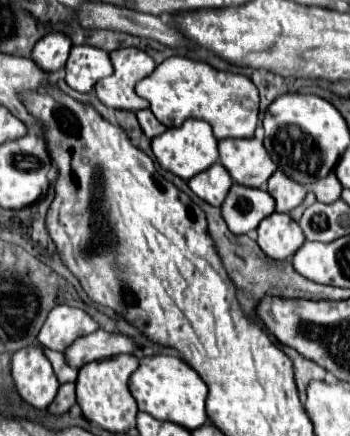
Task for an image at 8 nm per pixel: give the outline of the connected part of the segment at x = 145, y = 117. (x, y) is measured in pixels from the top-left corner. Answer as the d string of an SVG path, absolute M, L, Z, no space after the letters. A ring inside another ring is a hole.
M141 109L141 111L137 111L137 119L139 119L139 125L141 125L143 133L145 133L149 139L161 135L161 133L167 129L163 123L157 121L157 117L151 113L151 109Z

